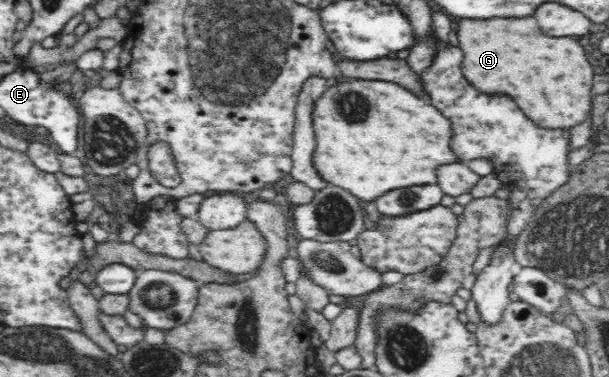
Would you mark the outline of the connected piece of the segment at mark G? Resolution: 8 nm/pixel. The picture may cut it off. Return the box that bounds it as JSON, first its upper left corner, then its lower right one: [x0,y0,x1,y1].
[459,19,593,131]

